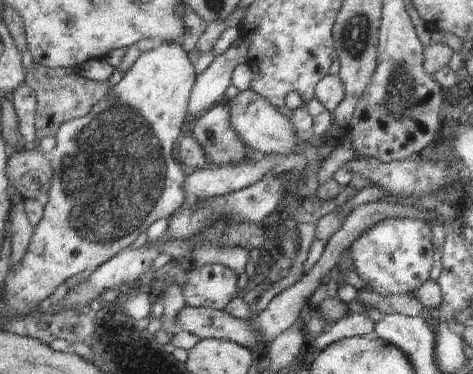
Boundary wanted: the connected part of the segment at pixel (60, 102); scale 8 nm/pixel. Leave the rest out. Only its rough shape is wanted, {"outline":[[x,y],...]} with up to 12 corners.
{"outline":[[25,69],[35,134],[54,137],[111,93],[81,69]]}

